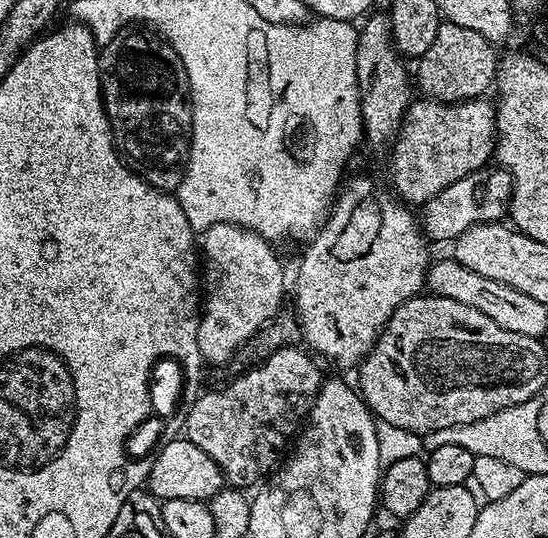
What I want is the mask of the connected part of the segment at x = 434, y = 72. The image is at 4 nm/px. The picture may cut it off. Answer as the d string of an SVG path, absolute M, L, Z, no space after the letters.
M444 21L438 27L438 35L434 35L434 43L430 43L430 47L421 57L418 58L417 69L414 69L414 81L425 98L433 101L475 101L483 98L484 93L493 88L496 71L498 68L498 52L497 46L493 42L488 41L482 35L478 35L478 31L470 31L470 27L458 27L458 23L450 23Z

